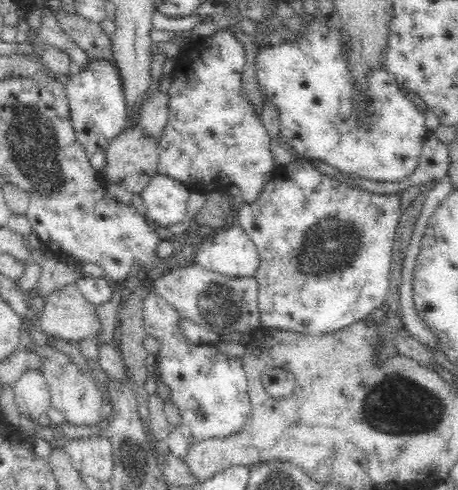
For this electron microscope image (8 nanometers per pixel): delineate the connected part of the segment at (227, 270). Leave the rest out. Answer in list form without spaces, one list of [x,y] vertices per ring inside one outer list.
[[[224,226],[197,241],[194,261],[207,271],[238,278],[257,273],[260,255],[241,226]]]

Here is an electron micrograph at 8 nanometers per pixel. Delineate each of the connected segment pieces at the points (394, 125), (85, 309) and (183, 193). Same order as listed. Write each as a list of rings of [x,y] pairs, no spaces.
[[[314,18],[308,33],[296,41],[258,49],[256,56],[258,91],[263,103],[272,103],[278,111],[281,138],[302,158],[311,162],[322,161],[347,174],[351,172],[355,176],[380,182],[402,181],[402,178],[410,176],[428,137],[424,113],[406,97],[395,76],[383,67],[370,68],[360,80],[355,80],[349,67],[347,40],[338,29]]]
[[[75,284],[63,286],[44,296],[43,313],[37,318],[39,330],[56,339],[83,343],[95,341],[100,334],[100,318],[96,312],[96,305],[88,302]]]
[[[156,173],[140,195],[148,218],[166,227],[187,221],[186,206],[190,193],[188,186],[180,180]]]

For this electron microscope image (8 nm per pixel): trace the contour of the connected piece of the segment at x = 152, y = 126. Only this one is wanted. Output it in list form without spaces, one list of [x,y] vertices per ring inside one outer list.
[[[156,88],[152,96],[144,103],[139,125],[145,130],[145,134],[151,134],[153,138],[161,138],[169,119],[169,100],[168,94],[159,92]]]

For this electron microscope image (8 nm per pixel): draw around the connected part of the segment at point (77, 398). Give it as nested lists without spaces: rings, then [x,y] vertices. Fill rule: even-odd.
[[[36,344],[34,351],[39,356],[45,356],[41,371],[49,387],[51,405],[64,415],[66,423],[71,426],[96,426],[102,420],[100,412],[102,408],[102,394],[97,386],[96,379],[88,371],[81,370],[69,356],[50,345],[39,346]]]

